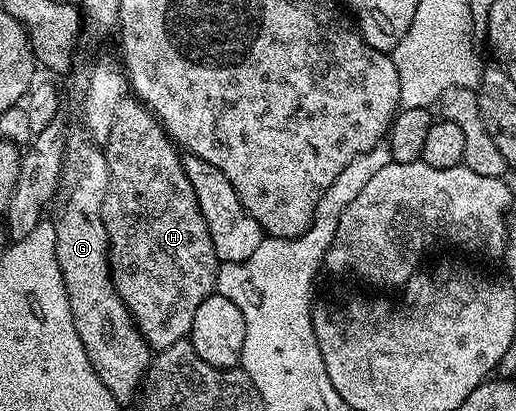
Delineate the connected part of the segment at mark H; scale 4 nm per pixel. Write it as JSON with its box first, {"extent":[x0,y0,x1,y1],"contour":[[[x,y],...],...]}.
{"extent":[101,96,219,352],"contour":[[[133,96],[119,100],[115,124],[111,124],[111,136],[103,143],[103,149],[109,169],[109,183],[101,211],[103,224],[107,228],[109,271],[113,286],[133,315],[141,337],[154,351],[160,352],[188,335],[199,304],[214,293],[219,263],[211,244],[211,232],[207,232],[203,212],[199,212],[199,200],[195,200],[195,188],[191,188],[191,180],[187,180],[178,147],[144,102]]]}

